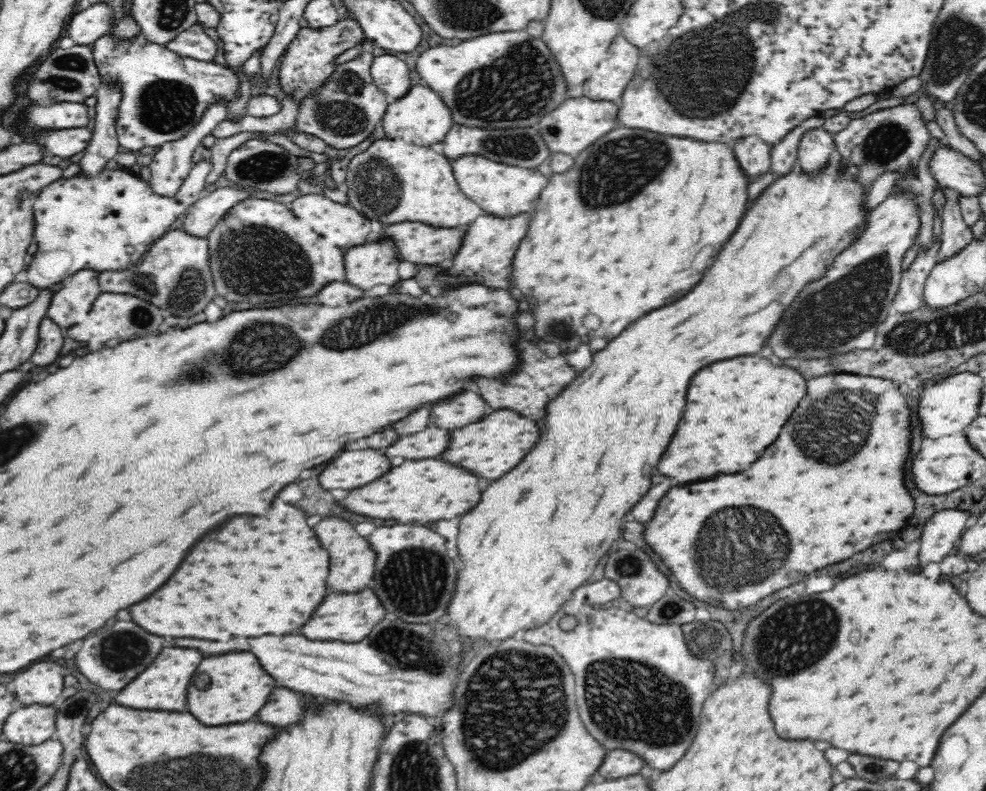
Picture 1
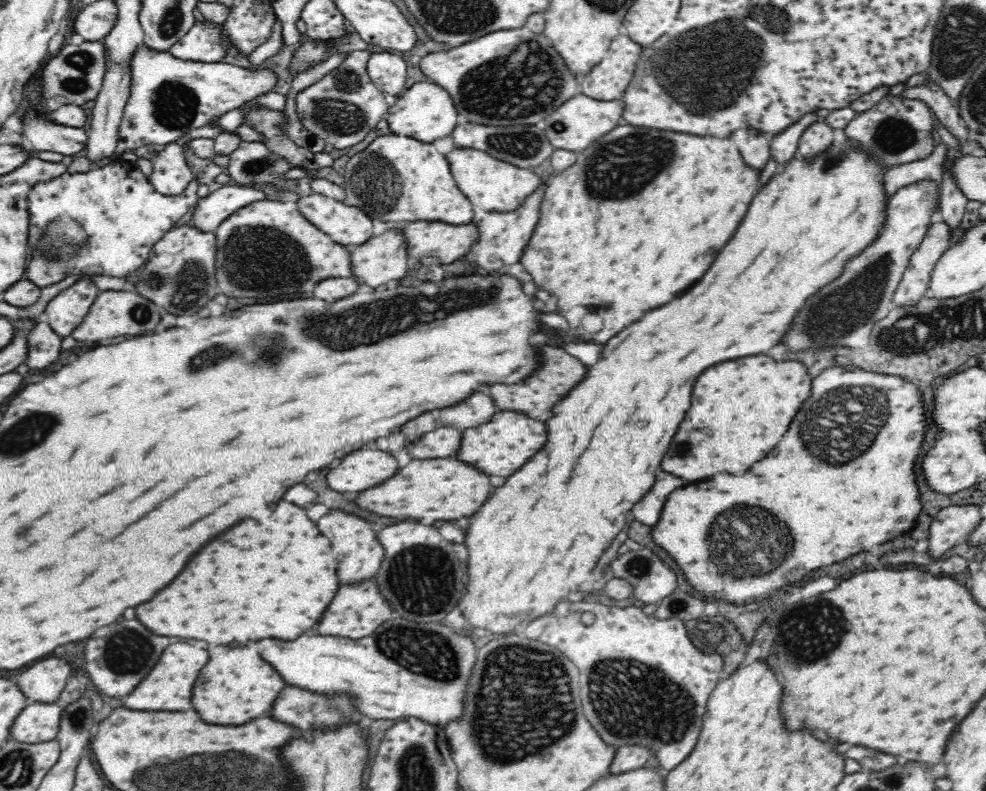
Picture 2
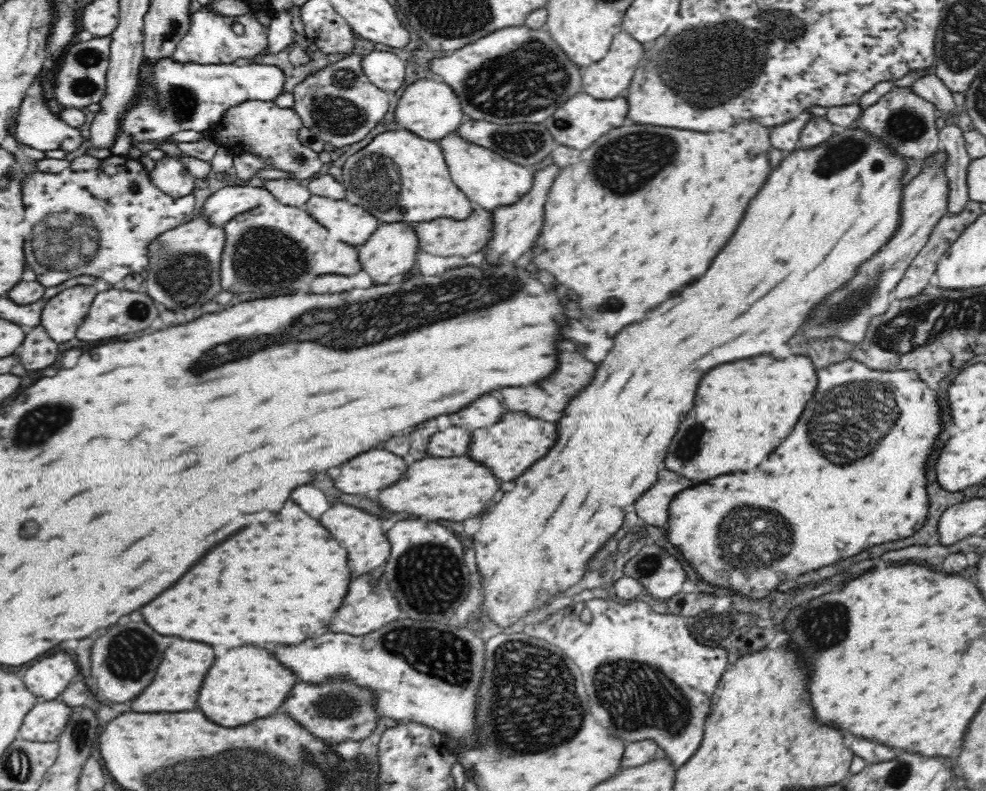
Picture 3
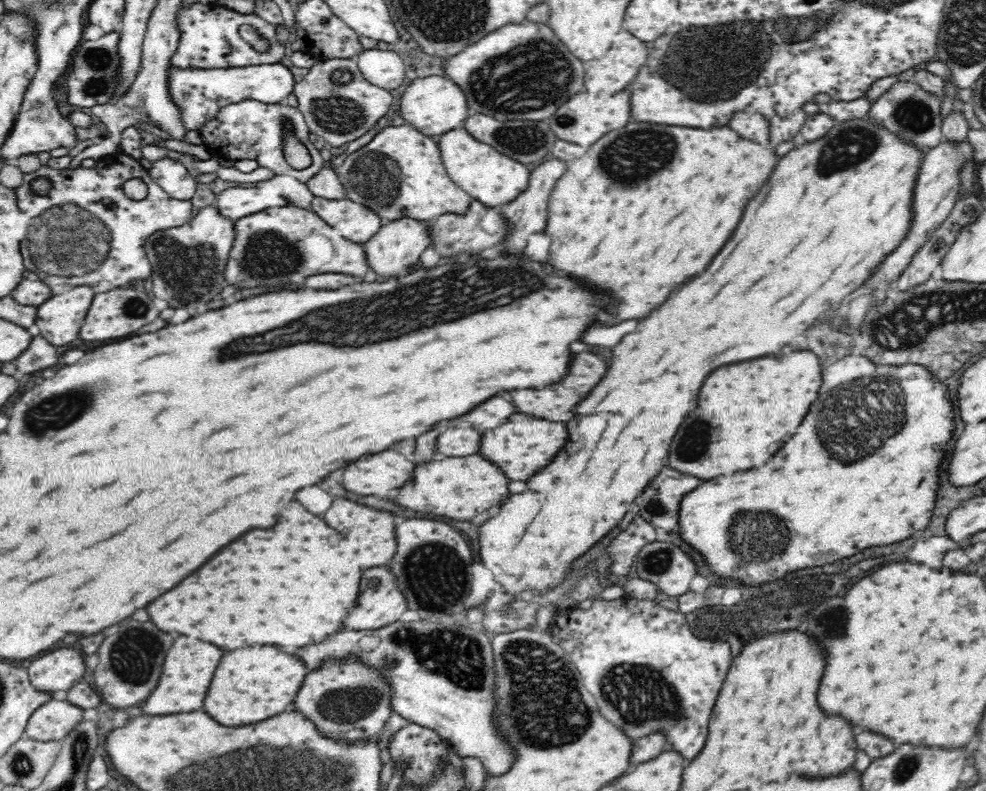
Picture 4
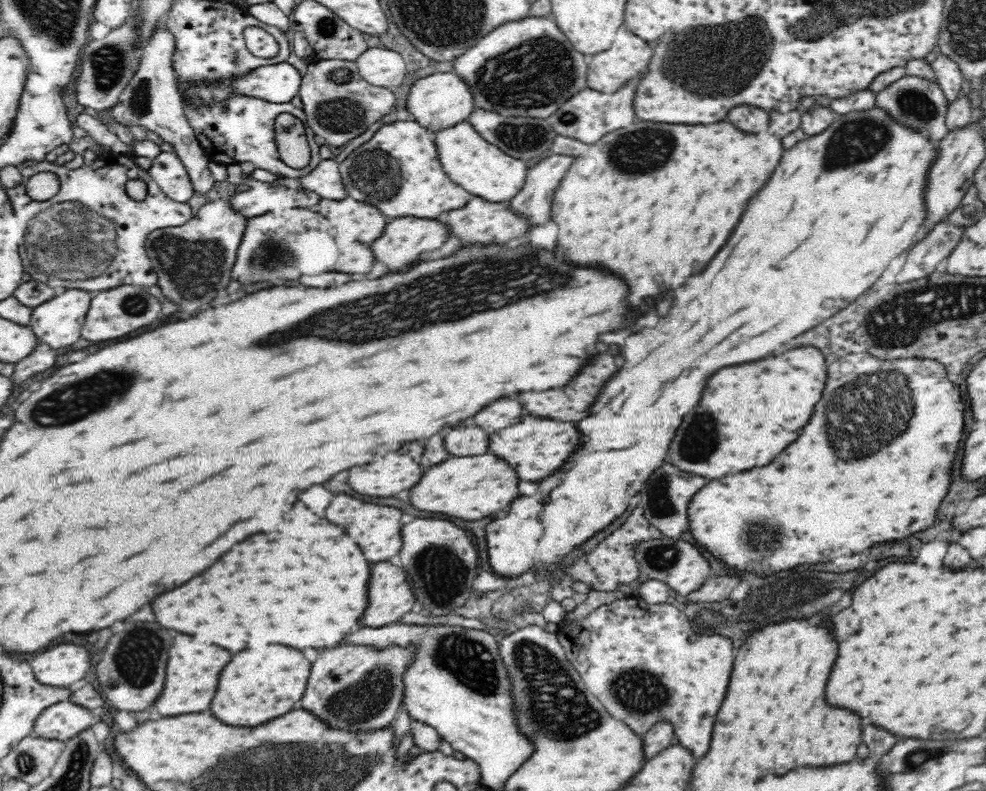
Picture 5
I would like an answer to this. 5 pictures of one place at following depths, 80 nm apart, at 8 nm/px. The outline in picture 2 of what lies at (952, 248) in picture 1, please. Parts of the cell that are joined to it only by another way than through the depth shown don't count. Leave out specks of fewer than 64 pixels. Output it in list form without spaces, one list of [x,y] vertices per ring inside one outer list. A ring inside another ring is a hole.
[[[943,175],[939,197],[939,210],[944,223],[948,225],[948,231],[950,231],[950,250],[952,245],[960,244],[964,240],[963,236],[965,235],[966,228],[961,227],[961,222],[968,198],[960,191],[960,188],[954,183],[954,179],[950,175]]]

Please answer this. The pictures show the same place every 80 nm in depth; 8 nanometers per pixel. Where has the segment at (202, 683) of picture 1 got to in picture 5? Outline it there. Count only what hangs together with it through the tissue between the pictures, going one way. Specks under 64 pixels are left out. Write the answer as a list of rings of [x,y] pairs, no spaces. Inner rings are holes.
[[[266,646],[266,650],[236,652],[230,658],[230,664],[226,664],[226,668],[220,672],[220,682],[218,682],[214,700],[210,704],[212,714],[218,720],[222,720],[224,724],[230,724],[230,726],[256,726],[256,724],[264,724],[264,722],[268,722],[268,720],[272,720],[276,716],[282,716],[282,714],[290,712],[294,706],[298,705],[298,692],[300,692],[300,698],[302,698],[308,674],[310,674],[310,662],[302,656],[302,652],[298,652],[294,648]]]

